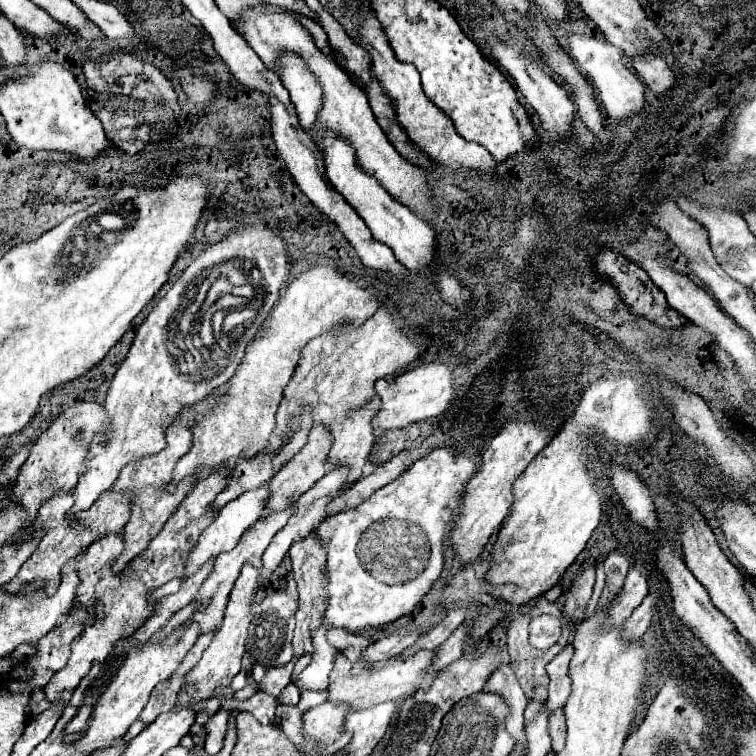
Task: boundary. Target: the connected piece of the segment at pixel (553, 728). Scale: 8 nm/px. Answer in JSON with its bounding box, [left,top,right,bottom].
[549,711,565,751]

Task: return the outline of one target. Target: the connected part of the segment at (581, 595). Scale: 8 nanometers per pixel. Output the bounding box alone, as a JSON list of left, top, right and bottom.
[563,565,595,623]

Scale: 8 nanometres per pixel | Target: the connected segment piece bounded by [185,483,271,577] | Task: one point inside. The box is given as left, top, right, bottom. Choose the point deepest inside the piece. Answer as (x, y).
(222, 534)

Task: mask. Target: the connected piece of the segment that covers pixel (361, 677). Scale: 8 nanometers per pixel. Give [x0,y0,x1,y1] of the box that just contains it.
[329,649,441,709]

